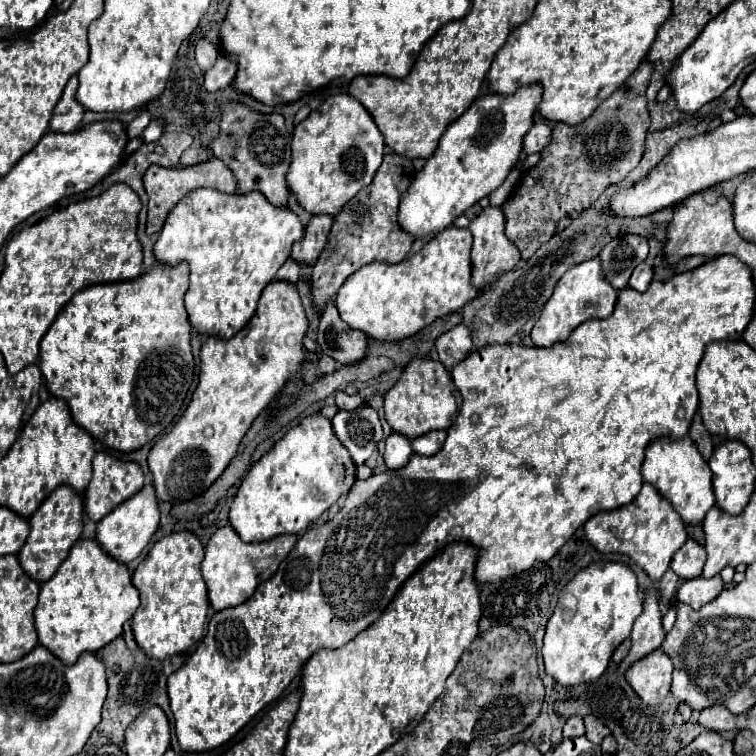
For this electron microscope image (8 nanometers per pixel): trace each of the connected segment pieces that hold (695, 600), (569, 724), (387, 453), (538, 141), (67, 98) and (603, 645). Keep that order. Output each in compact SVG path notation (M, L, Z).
M712 576L712 578L692 578L692 580L684 580L676 592L678 602L688 604L690 608L702 608L704 604L712 602L724 588L724 582L720 576Z
M572 716L572 718L566 720L566 724L564 724L564 738L572 738L572 736L584 736L582 716Z
M390 434L386 438L386 450L384 450L384 464L390 468L390 470L396 470L396 468L402 468L408 458L412 456L412 446L410 446L410 440L406 436L400 436L400 434Z
M536 122L524 136L524 142L522 142L522 150L526 154L534 154L534 152L542 152L544 146L550 142L550 136L552 136L552 128L544 122Z
M72 76L62 92L62 98L58 100L54 114L50 118L50 132L72 132L78 130L82 116L84 116L84 108L76 102L76 88L78 88L78 78Z
M592 562L582 568L560 592L554 614L546 624L544 634L544 664L546 674L564 686L576 686L582 682L596 680L610 664L614 650L630 636L634 620L642 614L642 592L636 584L636 574L622 562Z

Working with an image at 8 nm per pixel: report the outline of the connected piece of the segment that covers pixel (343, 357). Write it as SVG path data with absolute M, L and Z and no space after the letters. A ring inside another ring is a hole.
M328 302L326 310L320 314L320 330L318 330L318 346L324 354L332 356L340 364L356 364L364 360L368 350L366 334L360 330L352 330L340 316L334 302Z

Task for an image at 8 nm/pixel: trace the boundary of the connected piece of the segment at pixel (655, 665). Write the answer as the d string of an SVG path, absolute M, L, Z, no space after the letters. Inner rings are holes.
M654 650L652 654L636 662L636 666L630 666L624 676L644 702L652 706L662 704L670 692L672 662L664 652Z

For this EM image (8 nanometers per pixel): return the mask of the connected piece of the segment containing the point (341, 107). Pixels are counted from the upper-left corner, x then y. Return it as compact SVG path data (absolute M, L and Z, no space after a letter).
M348 94L330 96L318 110L314 110L306 120L294 128L292 136L292 164L286 174L288 190L296 196L298 204L310 214L336 216L344 204L354 198L364 186L368 186L384 158L384 136L368 110Z

